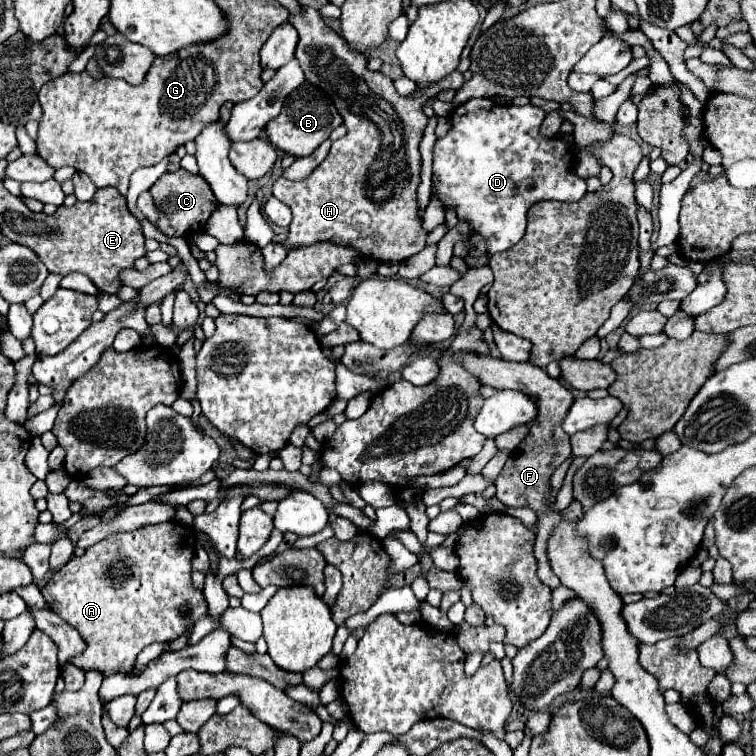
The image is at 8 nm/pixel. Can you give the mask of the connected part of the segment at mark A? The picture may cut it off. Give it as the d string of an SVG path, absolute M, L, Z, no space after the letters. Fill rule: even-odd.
M172 522L142 526L142 528L134 530L134 532L118 532L118 534L110 534L110 536L106 536L104 540L96 542L94 546L86 548L84 556L80 556L80 558L78 558L78 556L72 556L72 560L66 562L66 564L64 564L64 566L62 566L50 580L48 580L48 584L42 588L42 596L44 596L46 602L50 604L52 612L56 612L56 614L58 614L62 620L66 620L70 626L74 626L74 628L80 632L80 636L86 640L86 644L88 644L88 648L86 648L80 656L72 658L70 664L78 666L78 668L84 670L84 672L86 672L86 670L100 670L100 672L104 672L104 676L108 676L108 674L112 674L112 672L132 672L132 668L134 668L134 664L136 664L136 656L138 656L148 644L152 644L152 642L176 640L182 632L186 632L186 628L188 628L190 624L194 624L194 622L208 610L208 606L204 604L204 594L192 586L191 563L193 556L194 532L192 532L190 528L186 528L186 526L172 524ZM180 604L190 604L190 608L192 608L192 610L190 610L192 620L186 620L186 618L180 614Z

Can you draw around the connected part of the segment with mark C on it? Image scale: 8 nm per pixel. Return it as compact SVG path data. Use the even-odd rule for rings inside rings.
M176 170L166 172L158 178L158 182L150 188L150 194L154 198L154 206L158 210L158 222L156 228L164 236L188 236L192 232L200 232L206 226L206 220L216 210L218 200L212 196L212 190L208 188L208 182L202 176L194 176L188 170Z

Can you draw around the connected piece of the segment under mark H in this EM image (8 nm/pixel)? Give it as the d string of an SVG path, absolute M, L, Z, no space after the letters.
M304 8L302 14L290 16L288 20L298 30L298 50L296 58L300 60L300 68L306 74L306 80L320 86L332 98L336 110L340 112L344 126L348 128L346 136L332 142L330 154L326 160L306 178L300 182L290 182L286 178L278 178L272 186L272 192L278 200L292 208L292 222L290 222L290 236L284 240L284 246L290 250L294 246L314 244L320 240L334 240L338 244L350 244L364 256L370 256L378 262L402 262L410 256L418 254L426 246L428 232L422 226L420 204L416 200L416 190L420 186L420 140L422 132L428 124L428 116L422 112L424 104L432 94L443 90L459 90L465 79L458 70L444 76L436 84L420 84L412 96L400 96L394 88L390 76L382 72L368 70L368 58L362 52L352 50L342 36L338 36L332 28L326 26L318 10Z

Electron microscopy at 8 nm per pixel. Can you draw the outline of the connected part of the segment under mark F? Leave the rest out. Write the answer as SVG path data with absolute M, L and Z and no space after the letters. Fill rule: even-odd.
M456 352L456 360L460 360L468 372L472 372L482 384L488 384L492 388L510 388L520 390L524 394L538 396L538 420L532 424L528 436L520 442L520 446L510 454L504 470L496 478L496 496L506 506L526 506L534 510L538 516L538 530L536 530L536 544L534 544L534 556L538 560L538 578L550 586L556 588L560 584L558 576L552 572L552 566L548 564L546 556L546 542L548 536L552 536L552 528L560 524L562 516L554 508L554 504L548 500L550 490L550 478L554 470L570 456L570 436L560 428L562 418L566 416L572 394L568 388L564 388L558 380L550 378L542 368L532 366L530 362L506 362L502 358L492 358L490 354L474 354L474 352Z

